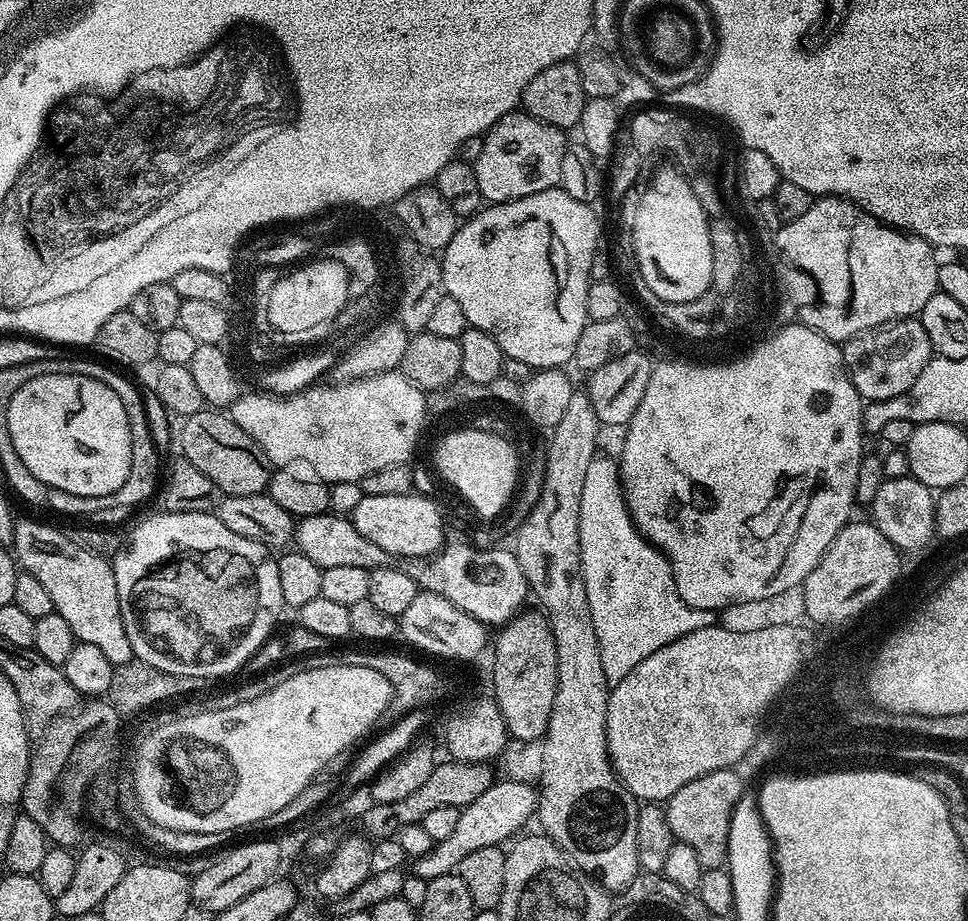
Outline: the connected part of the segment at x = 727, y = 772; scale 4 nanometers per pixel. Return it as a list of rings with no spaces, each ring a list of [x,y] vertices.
[[[719,768],[705,776],[686,782],[678,794],[666,801],[666,817],[669,828],[676,840],[686,842],[698,853],[698,862],[705,868],[722,868],[728,863],[728,839],[732,815],[740,797],[744,795],[746,785],[732,768]]]

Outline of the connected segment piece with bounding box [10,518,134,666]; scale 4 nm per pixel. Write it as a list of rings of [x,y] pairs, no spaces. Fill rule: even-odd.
[[[22,518],[15,521],[10,548],[17,565],[42,582],[42,587],[54,601],[55,611],[66,618],[79,643],[102,650],[113,666],[132,663],[134,657],[130,638],[126,638],[126,626],[122,626],[120,621],[114,570],[105,557],[84,550],[82,545],[71,539],[67,531],[59,532],[52,524]]]

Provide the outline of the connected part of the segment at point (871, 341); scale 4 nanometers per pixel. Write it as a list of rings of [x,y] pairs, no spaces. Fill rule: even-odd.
[[[919,319],[892,320],[889,324],[879,324],[855,336],[853,340],[843,341],[844,367],[852,377],[852,385],[858,390],[861,401],[885,400],[897,394],[906,394],[910,386],[926,370],[928,361],[934,353],[926,330],[922,330]]]

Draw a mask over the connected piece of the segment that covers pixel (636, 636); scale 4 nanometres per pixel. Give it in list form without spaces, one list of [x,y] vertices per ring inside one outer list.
[[[598,454],[586,469],[578,538],[586,602],[590,602],[590,618],[594,618],[602,670],[606,670],[609,685],[622,682],[622,678],[626,678],[642,658],[650,658],[654,650],[662,650],[662,646],[670,646],[670,642],[694,630],[710,628],[717,623],[716,612],[691,608],[682,602],[674,582],[672,563],[641,536],[628,512],[620,483],[620,466],[613,457],[611,460]]]

